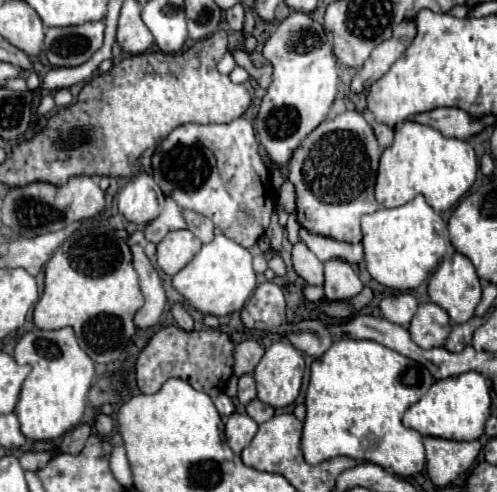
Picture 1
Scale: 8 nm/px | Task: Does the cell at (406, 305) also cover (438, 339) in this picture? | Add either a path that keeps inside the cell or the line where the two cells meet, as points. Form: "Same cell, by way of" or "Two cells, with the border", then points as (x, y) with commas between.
Two cells, with the border (408, 329), (410, 322), (414, 317), (414, 314), (416, 314), (417, 312), (420, 301)

